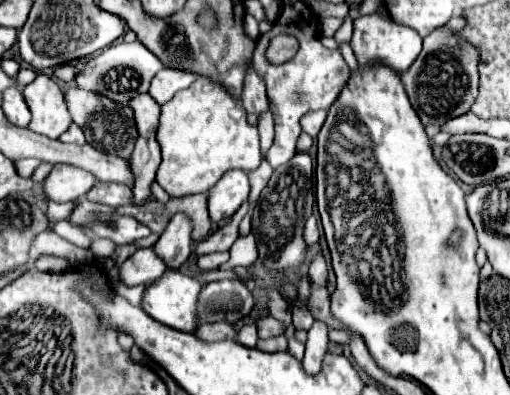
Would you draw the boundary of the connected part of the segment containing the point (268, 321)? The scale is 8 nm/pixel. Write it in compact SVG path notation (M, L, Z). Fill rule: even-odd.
M272 315L260 317L260 319L256 321L256 327L258 327L258 337L260 337L260 339L276 337L276 335L282 335L282 333L286 331L286 325L280 323L278 319L274 319Z

